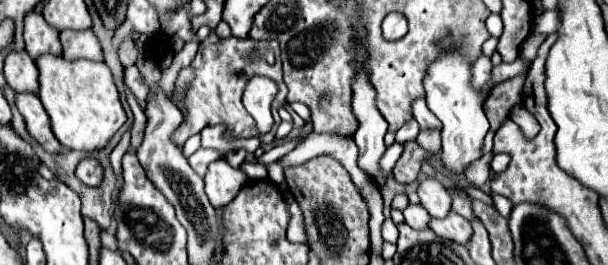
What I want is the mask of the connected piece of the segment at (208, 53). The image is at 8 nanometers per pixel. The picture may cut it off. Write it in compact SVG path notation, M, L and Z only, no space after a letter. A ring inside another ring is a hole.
M211 32L211 36L199 44L199 52L197 52L193 64L191 64L195 68L195 80L193 80L189 92L185 94L185 104L187 104L189 114L187 114L187 120L173 134L173 142L177 146L183 146L189 136L193 136L193 134L201 132L205 126L213 126L213 124L227 124L227 126L231 126L233 136L237 136L237 138L253 138L253 136L259 138L261 136L261 142L263 144L275 140L277 128L281 123L278 109L287 100L287 88L285 88L285 82L283 82L283 70L281 70L281 58L279 58L279 42L277 40L271 40L271 44L269 42L263 42L265 48L271 48L275 52L275 58L277 58L277 64L275 66L269 66L261 58L259 60L253 60L253 62L249 62L245 58L245 54L251 52L253 48L257 48L257 46L261 46L261 42L255 42L251 38L245 38L245 40L235 38L235 36L231 36L231 38L219 38L215 32ZM257 74L275 80L277 86L279 86L279 94L277 94L275 102L272 103L271 110L274 125L273 130L269 134L259 134L257 132L255 120L243 108L243 102L241 102L241 96L245 92L247 82L253 76L257 76Z

